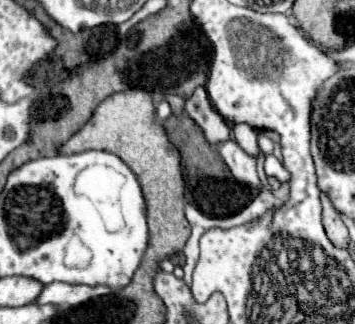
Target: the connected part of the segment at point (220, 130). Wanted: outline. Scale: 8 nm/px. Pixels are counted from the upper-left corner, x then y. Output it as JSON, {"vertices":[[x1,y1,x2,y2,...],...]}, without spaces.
{"vertices":[[197,87,193,97,187,99,185,105,187,115,201,127,207,143,211,145,219,145,223,141,231,139,231,129,229,125,223,121,223,117,213,109,205,87]]}

